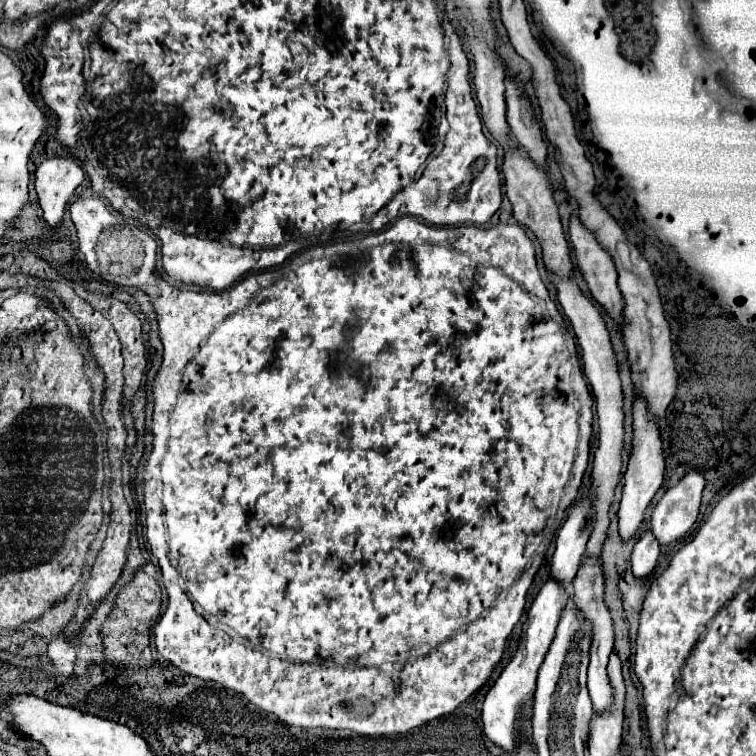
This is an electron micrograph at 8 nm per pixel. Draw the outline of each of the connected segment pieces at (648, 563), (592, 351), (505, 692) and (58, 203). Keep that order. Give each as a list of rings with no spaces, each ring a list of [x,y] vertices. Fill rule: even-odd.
[[[643,532],[631,552],[631,568],[637,578],[651,574],[659,558],[659,542],[651,532]]]
[[[551,274],[553,284],[557,286],[559,292],[559,302],[561,308],[565,312],[565,316],[569,318],[573,332],[577,336],[577,342],[583,350],[583,372],[593,388],[595,394],[595,402],[597,402],[597,416],[599,416],[599,448],[595,452],[595,460],[593,460],[593,508],[595,508],[595,522],[593,522],[593,532],[591,538],[587,542],[587,556],[599,556],[603,542],[605,542],[605,532],[609,526],[609,506],[613,500],[613,490],[617,486],[619,480],[619,472],[621,472],[621,450],[623,450],[623,394],[621,394],[621,380],[619,380],[619,372],[617,372],[617,360],[615,360],[615,352],[611,348],[609,342],[609,332],[605,328],[605,322],[601,318],[601,312],[595,304],[591,304],[587,300],[587,296],[579,290],[575,278],[567,278],[561,280],[559,276]]]
[[[549,578],[543,584],[541,592],[537,594],[537,598],[533,600],[533,604],[527,612],[527,622],[523,624],[523,634],[521,634],[521,642],[519,642],[515,658],[505,666],[505,670],[501,672],[501,676],[495,680],[495,684],[491,686],[491,690],[485,696],[485,704],[483,704],[483,726],[485,728],[483,728],[483,732],[491,742],[499,744],[505,752],[513,752],[519,724],[525,716],[523,708],[531,708],[531,704],[533,704],[537,670],[539,670],[541,662],[545,660],[545,654],[555,638],[555,628],[557,628],[557,622],[561,618],[561,610],[565,608],[567,600],[569,600],[569,592],[563,584],[559,584],[553,578]]]
[[[47,158],[35,170],[35,190],[43,218],[51,228],[63,220],[65,206],[75,196],[77,186],[83,182],[85,172],[75,158]]]

